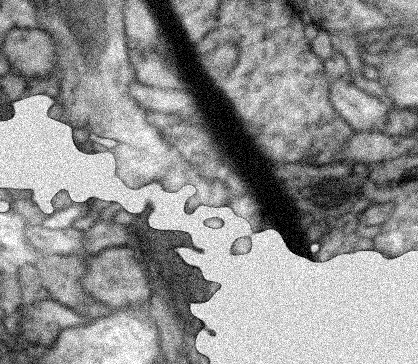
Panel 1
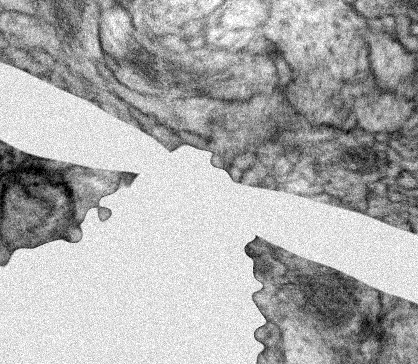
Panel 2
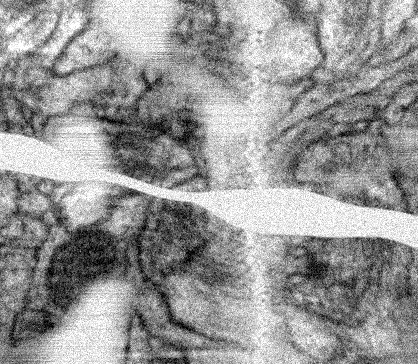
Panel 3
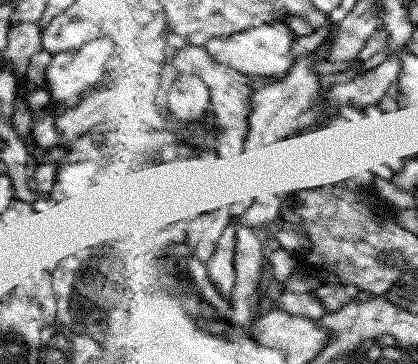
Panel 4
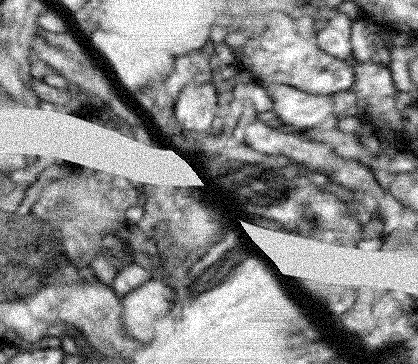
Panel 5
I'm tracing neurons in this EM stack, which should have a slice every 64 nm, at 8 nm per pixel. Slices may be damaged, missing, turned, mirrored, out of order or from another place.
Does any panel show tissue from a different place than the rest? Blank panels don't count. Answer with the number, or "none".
none

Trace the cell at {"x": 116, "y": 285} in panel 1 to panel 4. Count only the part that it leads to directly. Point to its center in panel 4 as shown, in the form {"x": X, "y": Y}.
{"x": 296, "y": 336}

